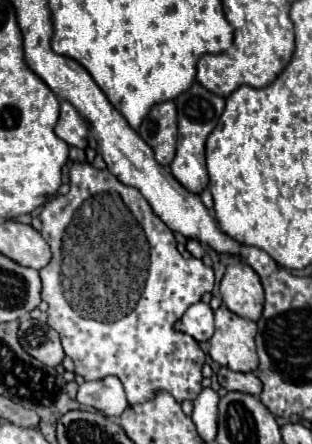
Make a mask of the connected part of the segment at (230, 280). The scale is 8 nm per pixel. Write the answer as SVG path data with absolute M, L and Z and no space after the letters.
M230 262L220 282L224 306L242 318L258 320L264 308L264 290L260 276L244 262Z

